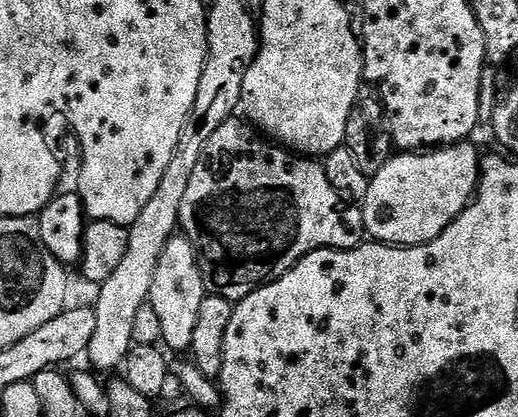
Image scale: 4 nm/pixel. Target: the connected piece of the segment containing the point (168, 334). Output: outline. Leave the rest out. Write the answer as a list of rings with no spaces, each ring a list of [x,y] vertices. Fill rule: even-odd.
[[[174,236],[167,248],[163,248],[163,256],[159,256],[159,268],[155,268],[155,280],[151,280],[147,303],[159,315],[159,328],[163,332],[161,342],[170,351],[188,351],[195,340],[195,323],[199,320],[199,307],[203,305],[206,293],[207,283],[205,275],[201,273],[197,249],[188,238]]]

